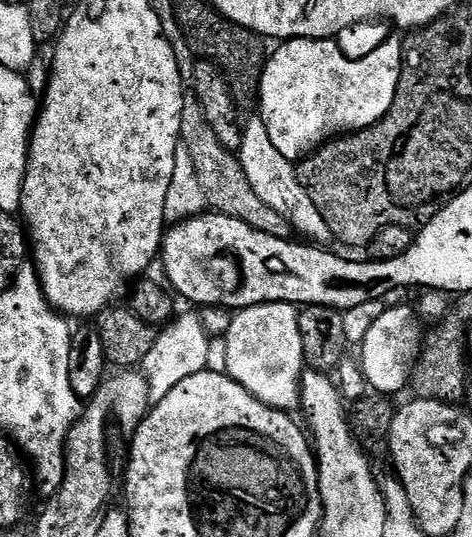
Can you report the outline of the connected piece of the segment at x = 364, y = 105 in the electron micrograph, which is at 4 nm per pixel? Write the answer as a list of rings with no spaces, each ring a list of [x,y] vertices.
[[[307,37],[283,41],[277,46],[279,49],[275,53],[269,54],[262,69],[262,80],[256,90],[257,96],[262,96],[260,116],[267,125],[272,147],[287,161],[297,163],[309,157],[315,149],[322,148],[328,141],[370,128],[394,105],[404,68],[403,42],[386,41],[359,61],[353,61],[348,54],[342,53],[338,43],[334,39],[309,41]]]

